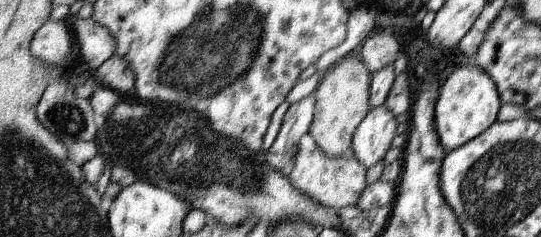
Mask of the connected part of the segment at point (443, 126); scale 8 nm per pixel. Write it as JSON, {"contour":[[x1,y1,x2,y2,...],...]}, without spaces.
{"contour":[[465,61,461,67,454,69,441,86,440,98,436,99,435,122,440,142,447,153,476,138,497,119,502,103,499,89,495,89,495,84,492,76,482,67,472,61]]}

